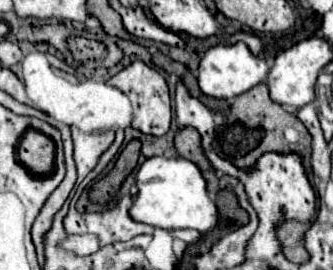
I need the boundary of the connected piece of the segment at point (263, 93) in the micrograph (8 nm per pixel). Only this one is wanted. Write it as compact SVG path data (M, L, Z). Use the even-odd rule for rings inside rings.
M261 83L249 89L247 93L241 93L239 97L235 97L227 115L227 123L225 127L221 127L217 135L215 149L219 155L229 159L237 169L243 169L243 171L251 171L257 159L267 151L299 153L299 157L303 157L303 165L309 165L311 135L293 113L287 113L281 105L269 99L269 89L267 85Z

